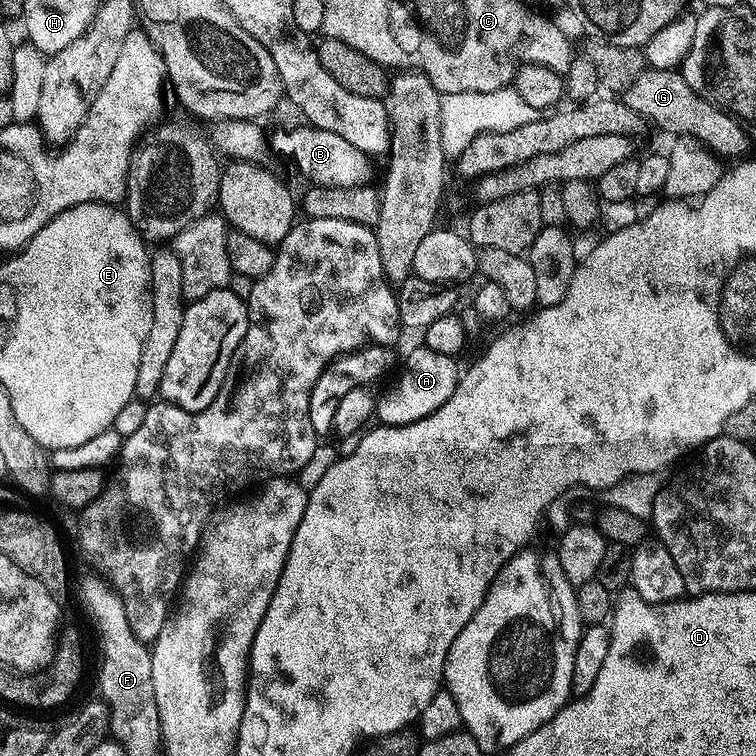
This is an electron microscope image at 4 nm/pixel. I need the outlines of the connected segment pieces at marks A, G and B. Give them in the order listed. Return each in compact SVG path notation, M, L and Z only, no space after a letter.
M422 344L406 358L396 386L377 399L375 417L381 425L408 425L428 417L438 406L449 400L457 386L460 368L448 355L437 354Z
M645 67L644 73L634 78L634 86L623 92L622 99L626 107L638 113L641 121L648 123L649 120L650 123L657 124L662 131L673 132L678 136L676 138L691 138L717 158L744 158L749 155L745 125L731 112L724 112L699 96L686 82L683 71Z
M301 124L294 128L278 130L270 136L270 148L282 158L292 160L299 172L317 187L354 186L367 183L370 176L371 157L356 146L346 141L346 138L328 130Z

